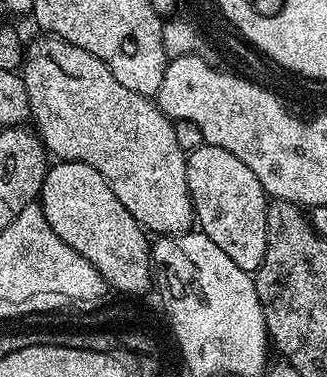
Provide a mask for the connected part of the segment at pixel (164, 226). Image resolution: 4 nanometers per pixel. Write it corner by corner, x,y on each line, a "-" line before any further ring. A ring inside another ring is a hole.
55,35
32,39
25,47
24,64
20,75
27,88
31,119
47,153
53,159
90,164
110,184
114,196
122,200
122,208
134,216
145,231
156,236
183,234
194,226
192,197
186,184
186,152
178,148
174,122
160,111
147,94
130,92
114,80
114,72
90,52
70,44

